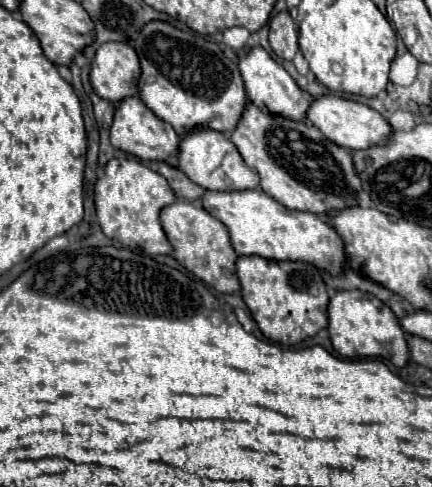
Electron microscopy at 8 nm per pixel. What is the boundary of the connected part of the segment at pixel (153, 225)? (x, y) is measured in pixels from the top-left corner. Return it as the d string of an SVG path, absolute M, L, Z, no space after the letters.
M135 157L111 159L105 165L105 175L95 183L95 213L101 225L101 231L113 239L123 243L125 247L141 247L149 255L167 255L171 253L171 245L159 225L159 211L165 205L175 201L173 191L165 177L151 171Z

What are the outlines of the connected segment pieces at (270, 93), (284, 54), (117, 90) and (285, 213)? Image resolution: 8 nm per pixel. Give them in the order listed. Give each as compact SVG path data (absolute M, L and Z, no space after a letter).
M253 47L245 53L245 57L241 55L237 61L237 67L241 71L247 99L257 103L257 107L267 109L267 111L277 113L277 115L283 115L287 119L295 119L295 121L305 117L305 111L311 103L309 97L299 89L299 85L291 79L291 75L263 47Z
M289 11L277 13L269 23L269 43L277 57L293 59L299 51L297 43L297 23L291 19Z
M103 43L91 61L91 85L95 93L111 103L137 95L141 65L127 43Z
M245 189L245 191L205 191L201 195L201 205L215 219L219 219L229 229L231 247L237 255L259 255L275 261L305 261L333 275L341 273L345 263L341 237L331 225L327 225L319 215L305 211L289 211L281 207L265 191Z

